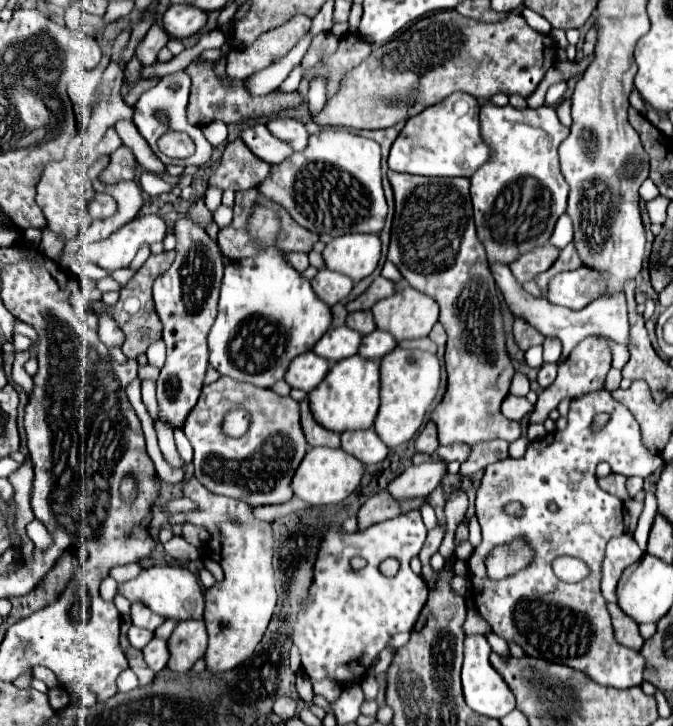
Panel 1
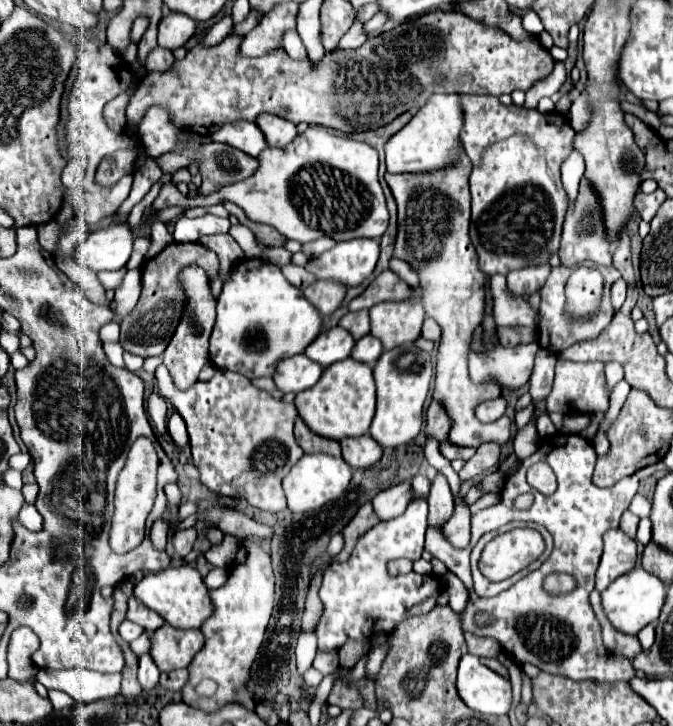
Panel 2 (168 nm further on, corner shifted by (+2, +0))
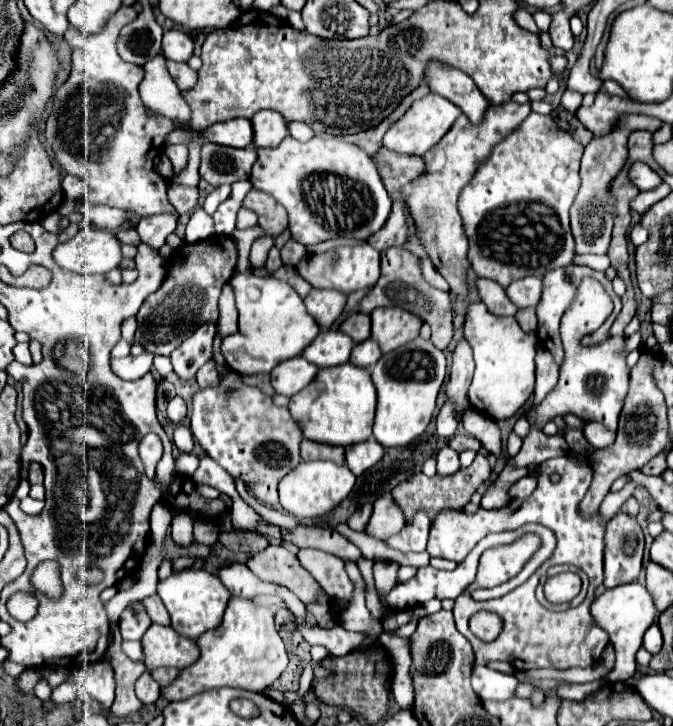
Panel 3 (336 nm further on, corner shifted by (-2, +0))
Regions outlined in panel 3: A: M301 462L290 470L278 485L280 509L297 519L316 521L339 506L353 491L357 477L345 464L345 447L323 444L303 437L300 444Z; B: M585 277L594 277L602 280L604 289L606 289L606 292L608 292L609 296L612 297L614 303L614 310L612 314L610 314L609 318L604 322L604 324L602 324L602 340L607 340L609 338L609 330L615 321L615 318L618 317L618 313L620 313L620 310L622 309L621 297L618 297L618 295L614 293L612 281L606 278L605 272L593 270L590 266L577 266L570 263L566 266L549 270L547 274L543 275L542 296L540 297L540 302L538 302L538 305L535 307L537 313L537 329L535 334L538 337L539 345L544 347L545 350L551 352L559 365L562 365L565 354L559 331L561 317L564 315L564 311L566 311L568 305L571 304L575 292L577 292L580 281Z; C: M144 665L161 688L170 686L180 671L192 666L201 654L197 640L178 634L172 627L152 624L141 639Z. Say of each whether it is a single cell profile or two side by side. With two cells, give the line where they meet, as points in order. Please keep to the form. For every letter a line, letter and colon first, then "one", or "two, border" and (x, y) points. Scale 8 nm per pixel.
A: two, border (301, 461), (330, 459), (344, 463)
B: one
C: two, border (180, 670), (172, 666), (163, 666), (152, 671)

